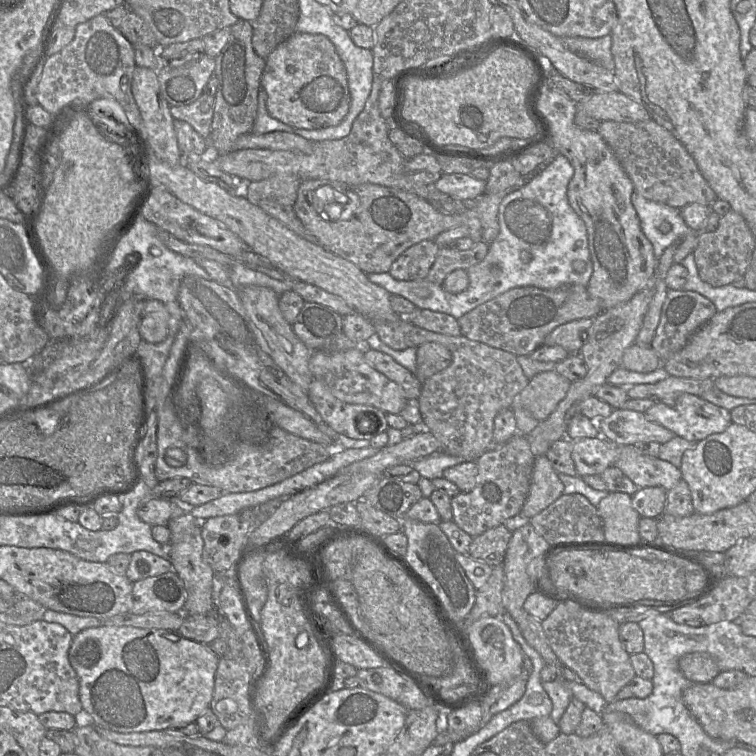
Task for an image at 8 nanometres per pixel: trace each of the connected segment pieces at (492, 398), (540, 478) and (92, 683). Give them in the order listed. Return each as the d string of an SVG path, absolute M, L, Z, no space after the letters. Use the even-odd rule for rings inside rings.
M400 317L398 320L395 321L371 321L373 323L374 329L376 336L387 346L394 350L404 350L407 348L417 348L423 343L427 342L436 342L439 344L442 344L445 346L450 352L451 352L451 363L450 365L445 368L444 370L434 374L433 376L429 377L426 379L423 383L421 383L421 388L420 388L420 395L418 399L416 400L415 404L417 405L421 419L423 424L425 425L425 429L430 431L435 438L440 442L440 451L451 455L451 456L457 456L457 457L464 457L467 459L467 461L476 461L482 454L484 454L486 451L489 449L495 447L495 443L493 440L493 426L494 426L494 418L497 415L497 413L503 409L506 408L511 408L513 404L517 402L517 398L521 391L527 386L529 379L525 376L522 367L517 361L517 358L514 354L493 348L491 346L488 346L484 343L477 342L470 340L462 335L459 336L450 336L446 334L440 334L432 331L428 331L426 329L417 327L410 322L406 320L405 317Z
M546 456L535 457L528 497L522 512L528 518L537 515L563 495L564 485L559 479L558 472L553 468Z
M106 626L87 628L73 636L69 649L69 661L75 670L79 680L79 699L83 710L93 719L94 727L101 727L118 733L140 733L148 731L162 731L177 727L184 727L196 722L210 706L214 692L215 673L219 663L219 657L207 646L195 641L186 639L177 631L145 629L131 626Z

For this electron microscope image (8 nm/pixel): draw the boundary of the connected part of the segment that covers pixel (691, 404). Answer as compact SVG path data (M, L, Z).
M692 394L679 395L674 405L657 401L644 414L649 421L660 424L677 436L694 442L699 442L711 434L724 432L732 423L730 411Z

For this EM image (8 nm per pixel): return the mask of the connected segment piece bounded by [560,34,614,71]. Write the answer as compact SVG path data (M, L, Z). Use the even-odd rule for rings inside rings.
M611 34L600 38L565 37L560 39L569 51L585 57L606 69L614 70Z

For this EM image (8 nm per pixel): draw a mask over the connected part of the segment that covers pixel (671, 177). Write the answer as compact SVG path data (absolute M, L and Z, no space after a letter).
M653 119L643 122L602 121L598 133L633 182L634 191L644 198L677 209L691 203L711 207L718 199L683 144Z

